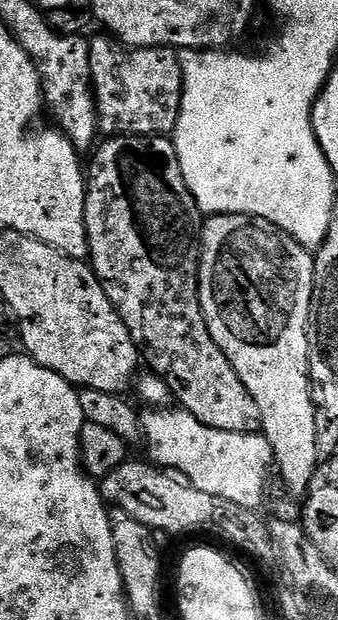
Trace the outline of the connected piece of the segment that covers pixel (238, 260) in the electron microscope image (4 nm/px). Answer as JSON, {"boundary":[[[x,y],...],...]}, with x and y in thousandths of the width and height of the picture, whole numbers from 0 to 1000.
{"boundary":[[[669,345],[666,348],[615,348],[601,356],[592,371],[592,492],[598,506],[609,513],[609,526],[633,545],[633,552],[669,571],[680,590],[716,610],[716,623],[763,648],[763,668],[769,669],[769,697],[799,713],[799,726],[811,744],[814,760],[828,760],[828,774],[840,787],[864,800],[908,802],[926,785],[923,773],[941,768],[941,750],[953,737],[935,711],[935,647],[923,637],[911,610],[911,573],[917,571],[917,552],[911,550],[911,521],[917,519],[917,481],[929,474],[929,429],[935,427],[926,408],[899,400],[858,377],[846,377],[822,365],[787,358],[760,348],[719,348],[716,345]]]}

